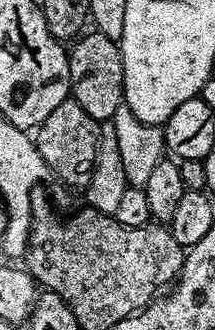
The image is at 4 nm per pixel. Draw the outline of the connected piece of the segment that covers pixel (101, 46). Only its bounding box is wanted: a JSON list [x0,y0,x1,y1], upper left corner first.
[68,32,126,124]

